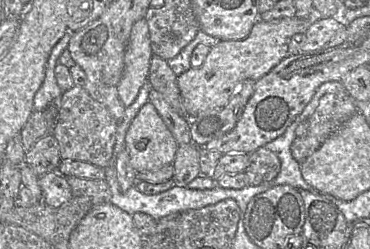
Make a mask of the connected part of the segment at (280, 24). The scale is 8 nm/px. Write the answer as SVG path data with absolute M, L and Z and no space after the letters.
M297 16L269 21L258 19L245 39L218 41L211 47L203 65L191 67L177 77L186 116L191 118L199 113L224 108L244 80L256 82L284 58L298 54L298 42L294 36L305 34L314 21Z

